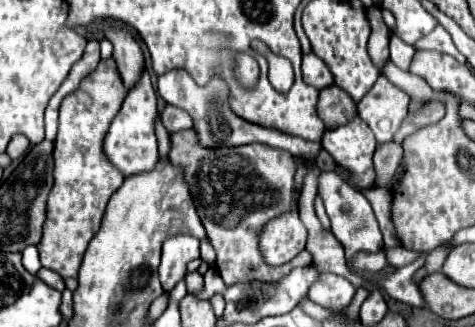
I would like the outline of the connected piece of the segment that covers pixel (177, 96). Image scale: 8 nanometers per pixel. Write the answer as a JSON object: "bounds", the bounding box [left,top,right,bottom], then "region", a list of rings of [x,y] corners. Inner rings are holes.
{"bounds":[157,68,321,160],"region":[[[173,68],[169,72],[165,72],[163,76],[159,76],[157,82],[157,90],[159,96],[169,102],[171,106],[179,106],[181,110],[185,110],[193,122],[195,122],[195,130],[199,132],[199,140],[203,146],[209,148],[217,148],[217,146],[243,146],[243,144],[253,144],[253,142],[261,142],[279,150],[287,150],[291,156],[295,158],[311,158],[315,160],[321,152],[319,144],[307,142],[303,138],[297,136],[289,136],[285,132],[279,132],[275,128],[267,128],[267,126],[259,126],[259,124],[249,124],[243,118],[237,118],[227,104],[227,86],[223,80],[215,78],[213,82],[209,82],[209,86],[197,86],[195,80],[181,68]]]}

